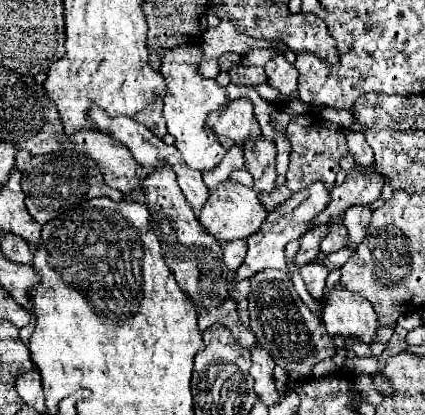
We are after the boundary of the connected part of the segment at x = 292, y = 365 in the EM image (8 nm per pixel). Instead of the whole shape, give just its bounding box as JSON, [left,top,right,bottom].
[247,269,335,389]

